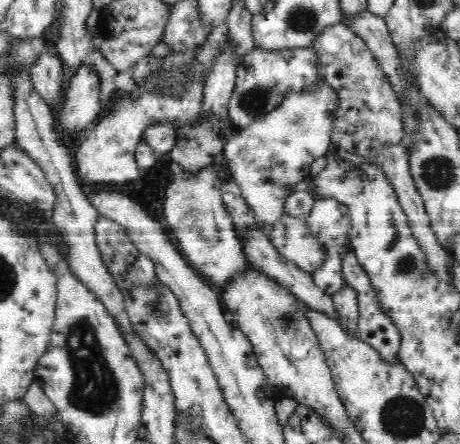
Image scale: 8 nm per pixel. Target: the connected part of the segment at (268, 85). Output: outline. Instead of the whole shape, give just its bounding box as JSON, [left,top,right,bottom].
[228,47,322,132]

